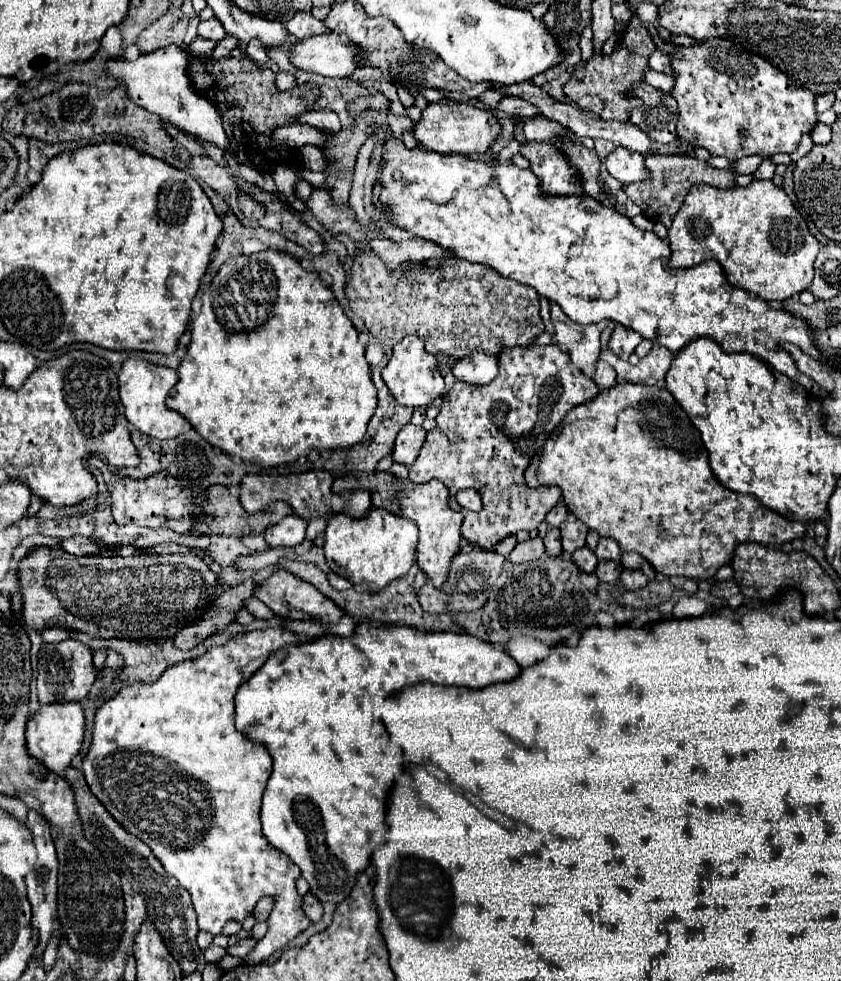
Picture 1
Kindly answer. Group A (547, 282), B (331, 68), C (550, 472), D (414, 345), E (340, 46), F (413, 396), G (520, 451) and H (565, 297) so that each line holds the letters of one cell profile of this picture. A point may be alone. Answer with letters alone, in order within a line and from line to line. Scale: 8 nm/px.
A H
B E
C
D F
G

